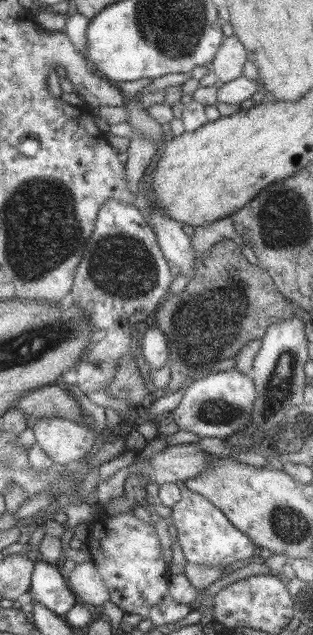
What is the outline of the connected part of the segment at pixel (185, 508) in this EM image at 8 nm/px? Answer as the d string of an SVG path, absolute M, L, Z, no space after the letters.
M187 487L179 489L181 498L170 507L172 524L176 530L179 546L182 548L183 558L197 566L225 567L235 560L247 560L255 556L255 545L247 535L237 530L227 517L209 500L205 500L201 494L197 494Z

